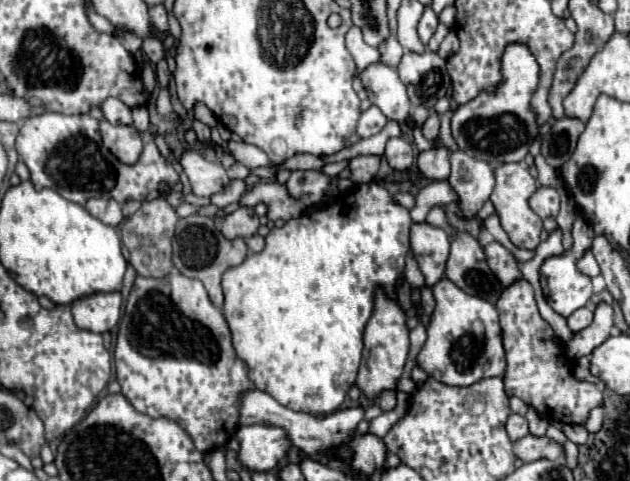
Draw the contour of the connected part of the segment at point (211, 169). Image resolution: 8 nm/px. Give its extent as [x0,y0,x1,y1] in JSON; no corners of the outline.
[181,151,231,197]

